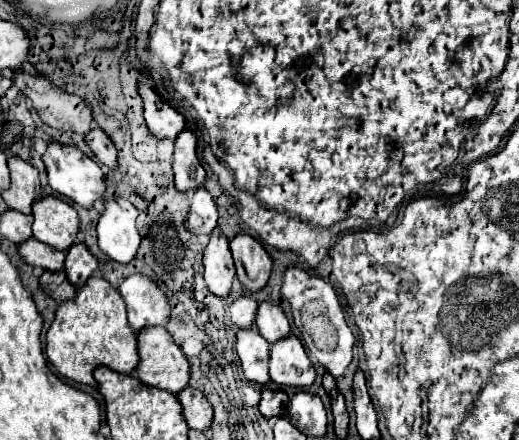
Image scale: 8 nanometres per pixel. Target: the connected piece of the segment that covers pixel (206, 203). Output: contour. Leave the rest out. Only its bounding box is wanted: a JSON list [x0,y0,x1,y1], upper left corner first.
[185,187,217,235]

